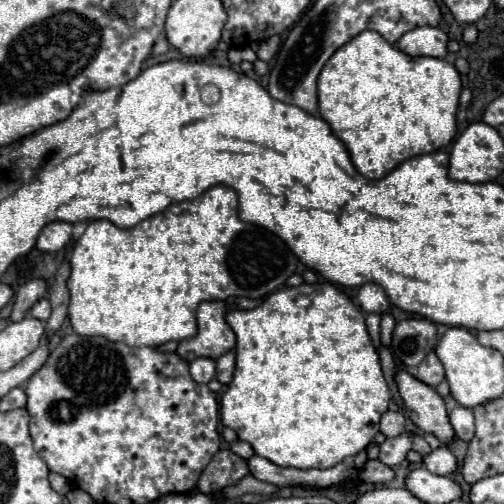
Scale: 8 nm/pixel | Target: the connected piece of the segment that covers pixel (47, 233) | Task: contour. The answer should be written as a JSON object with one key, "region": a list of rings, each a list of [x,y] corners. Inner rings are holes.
{"region":[[[50,222],[40,230],[40,234],[36,238],[36,248],[40,252],[58,252],[66,246],[70,236],[72,236],[72,224]]]}

